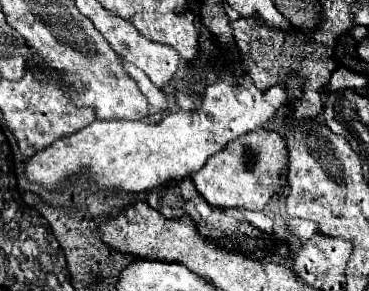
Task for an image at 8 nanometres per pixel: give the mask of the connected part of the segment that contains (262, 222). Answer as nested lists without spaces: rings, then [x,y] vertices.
[[[241,209],[245,213],[245,219],[255,225],[255,227],[263,227],[265,231],[273,231],[273,221],[263,213],[263,211],[247,211],[247,209]]]

